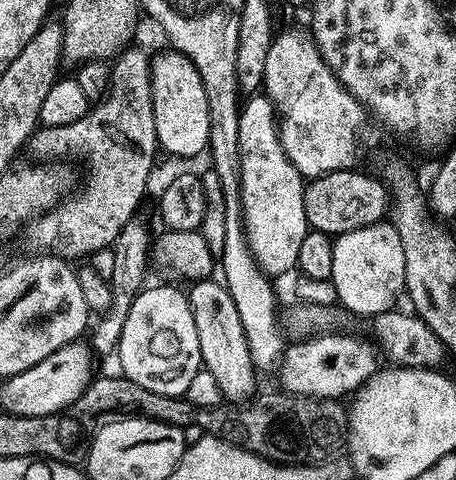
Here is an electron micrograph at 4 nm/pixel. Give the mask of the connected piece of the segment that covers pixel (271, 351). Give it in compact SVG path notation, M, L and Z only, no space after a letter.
M223 184L225 205L227 206L227 242L223 242L223 254L219 258L219 272L222 272L223 283L235 302L235 310L239 310L239 318L243 322L245 337L249 345L249 353L258 369L268 364L276 365L283 352L283 345L277 340L273 330L272 309L277 305L273 298L273 288L270 279L260 272L257 264L249 255L244 243L244 233L239 221L239 184Z

